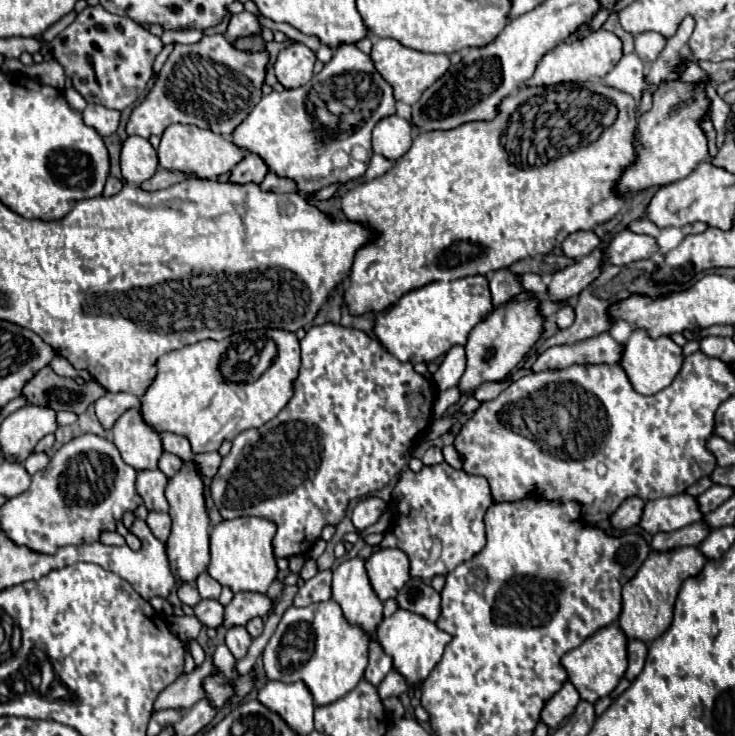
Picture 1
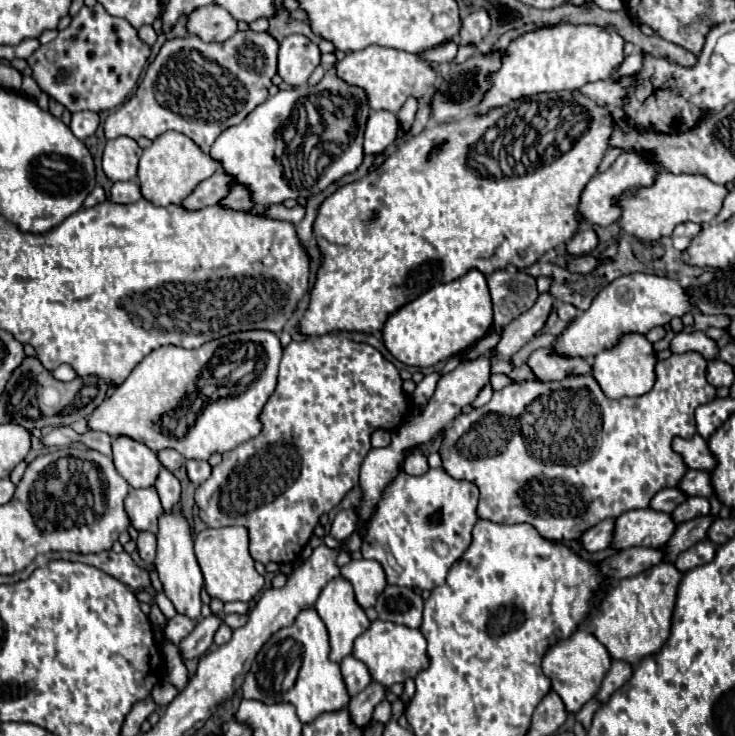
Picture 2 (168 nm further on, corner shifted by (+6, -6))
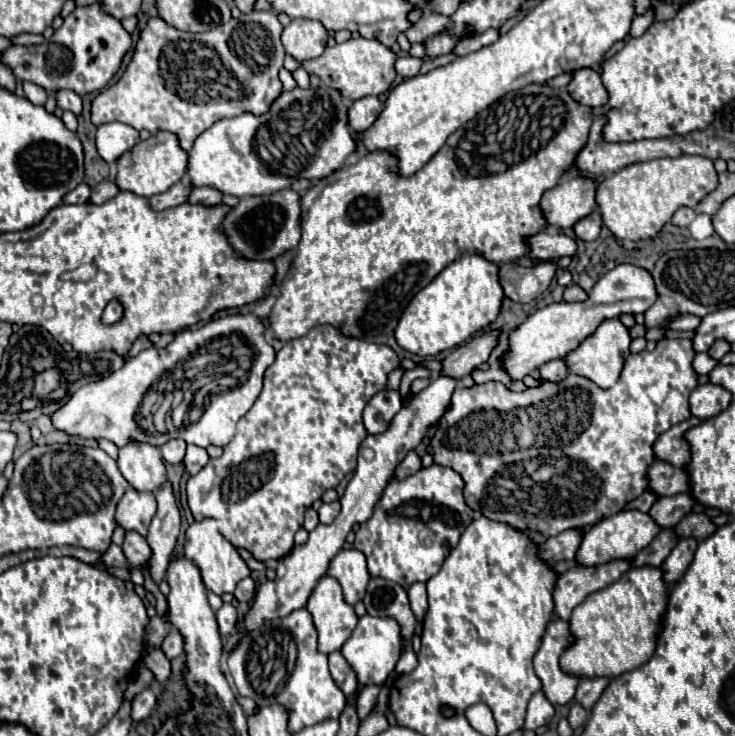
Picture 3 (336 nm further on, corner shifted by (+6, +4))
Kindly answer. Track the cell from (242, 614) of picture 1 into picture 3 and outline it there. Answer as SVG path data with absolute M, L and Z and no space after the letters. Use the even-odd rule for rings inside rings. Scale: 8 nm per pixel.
M173 628L173 630L169 632L169 636L163 640L161 650L165 652L165 656L167 656L169 660L173 660L175 656L183 654L183 650L185 650L185 640L183 640L183 636Z

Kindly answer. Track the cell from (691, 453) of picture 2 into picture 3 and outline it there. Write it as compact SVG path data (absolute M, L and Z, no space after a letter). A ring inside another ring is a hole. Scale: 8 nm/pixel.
M691 416L689 420L669 428L669 432L663 432L655 442L657 460L665 460L673 466L687 466L691 460L691 448L685 440L685 432L697 424L701 424L701 420Z

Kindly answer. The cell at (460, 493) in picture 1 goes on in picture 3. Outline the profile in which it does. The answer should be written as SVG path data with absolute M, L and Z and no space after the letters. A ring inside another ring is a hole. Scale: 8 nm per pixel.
M437 464L405 480L393 480L385 488L373 516L355 534L355 548L367 556L369 574L393 580L403 588L435 576L473 520L473 510L463 498L463 486L465 482L457 472Z

